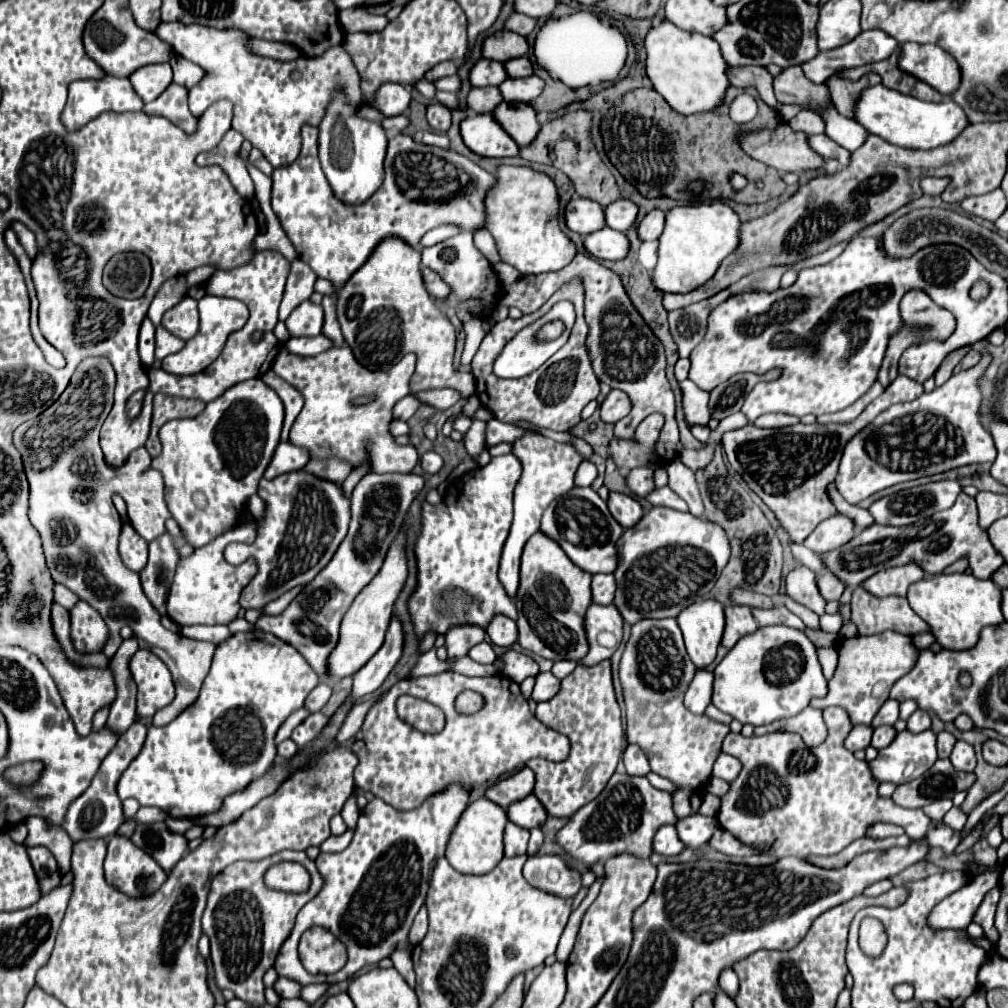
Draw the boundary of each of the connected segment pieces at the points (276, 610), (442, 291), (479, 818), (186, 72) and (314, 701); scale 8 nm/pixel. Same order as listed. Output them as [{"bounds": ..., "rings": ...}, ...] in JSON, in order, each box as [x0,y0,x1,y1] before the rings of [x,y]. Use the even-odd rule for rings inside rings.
[{"bounds":[262,586,304,615],"rings":[[[296,586],[296,588],[292,588],[292,590],[288,590],[286,594],[282,594],[280,598],[270,602],[270,604],[266,605],[264,607],[264,610],[262,610],[262,614],[268,614],[268,615],[278,615],[284,611],[284,608],[300,594],[300,590],[302,590],[304,586]]]},{"bounds":[422,268,452,302],"rings":[[[422,268],[422,274],[424,274],[424,284],[426,284],[428,294],[436,302],[446,302],[448,296],[452,294],[452,288],[440,278],[440,274],[434,272],[434,270],[430,270],[430,268]]]},{"bounds":[446,798,508,874],"rings":[[[488,798],[472,800],[462,812],[458,826],[452,834],[452,840],[446,848],[446,860],[460,874],[488,874],[498,862],[504,858],[504,828],[508,822],[508,814],[502,806],[490,802]]]},{"bounds":[170,58,205,90],"rings":[[[172,58],[170,64],[174,70],[174,82],[178,82],[180,86],[184,86],[188,90],[192,86],[196,86],[205,76],[205,71],[202,68],[198,68],[198,65],[192,64],[192,62],[186,62],[182,58]]]},{"bounds":[304,682,332,712],"rings":[[[320,682],[320,684],[308,694],[304,706],[306,706],[308,710],[312,710],[312,712],[318,712],[318,710],[328,702],[330,694],[332,694],[332,688],[330,688],[326,682]]]}]

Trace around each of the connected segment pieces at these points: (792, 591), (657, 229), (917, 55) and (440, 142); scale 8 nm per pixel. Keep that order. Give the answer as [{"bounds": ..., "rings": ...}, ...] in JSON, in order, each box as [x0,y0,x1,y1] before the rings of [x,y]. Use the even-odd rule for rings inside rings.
[{"bounds":[784,566,826,614],"rings":[[[798,566],[790,570],[784,586],[786,586],[786,594],[792,596],[796,602],[808,606],[816,614],[824,614],[826,600],[820,596],[818,586],[816,586],[816,574],[810,568]]]},{"bounds":[638,210,666,240],"rings":[[[652,210],[646,214],[646,218],[638,226],[638,236],[640,240],[658,240],[666,222],[666,212],[662,210]]]},{"bounds":[900,44,960,96],"rings":[[[902,44],[900,46],[900,66],[908,74],[912,72],[918,80],[928,82],[934,90],[950,96],[960,86],[960,66],[958,62],[940,46],[930,44]]]},{"bounds":[422,132,450,148],"rings":[[[424,132],[424,138],[422,138],[424,144],[430,144],[430,146],[440,146],[440,148],[450,148],[450,140],[446,134],[432,134],[432,132]]]}]

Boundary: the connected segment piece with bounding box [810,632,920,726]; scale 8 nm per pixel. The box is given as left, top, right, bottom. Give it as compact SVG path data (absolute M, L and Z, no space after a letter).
M882 632L876 636L856 636L844 640L838 646L840 662L834 678L828 682L828 694L824 698L816 698L810 702L814 708L842 706L850 714L854 724L870 726L880 706L888 700L888 690L892 684L902 678L916 664L920 648L914 646L912 638L900 632Z

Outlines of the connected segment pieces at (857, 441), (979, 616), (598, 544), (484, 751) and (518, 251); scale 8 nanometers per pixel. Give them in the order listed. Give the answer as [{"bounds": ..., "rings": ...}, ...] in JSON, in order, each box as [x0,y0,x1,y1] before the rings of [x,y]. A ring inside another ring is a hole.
[{"bounds":[836,339,996,504],"rings":[[[986,339],[972,345],[982,355],[974,368],[954,374],[944,386],[924,392],[912,402],[890,406],[846,444],[836,486],[848,504],[860,504],[868,496],[906,480],[932,476],[968,464],[994,462],[996,446],[980,418],[982,392],[978,386],[992,360],[987,345]]]},{"bounds":[908,574,1004,650],"rings":[[[936,574],[914,582],[908,590],[908,602],[912,610],[924,618],[936,640],[946,650],[966,650],[972,648],[984,626],[998,626],[1004,622],[1000,602],[1002,590],[992,580],[980,580],[972,574]]]},{"bounds":[540,488,624,574],"rings":[[[572,488],[566,496],[556,498],[542,516],[540,530],[550,534],[568,558],[590,574],[612,574],[618,568],[616,542],[624,534],[624,528],[612,518],[606,502],[592,488]]]},{"bounds":[340,672,570,810],"rings":[[[454,672],[398,680],[370,706],[358,734],[340,746],[352,750],[360,758],[360,764],[354,770],[356,786],[382,798],[396,810],[414,810],[422,806],[426,798],[440,794],[454,782],[472,792],[478,786],[492,784],[522,770],[532,758],[558,762],[570,754],[568,738],[542,724],[530,712],[516,682],[510,682],[510,678],[500,674],[490,678],[468,678]],[[460,690],[482,692],[486,698],[484,708],[470,716],[458,714],[454,710],[454,700]],[[400,694],[410,694],[436,704],[446,714],[444,730],[424,736],[420,730],[400,720],[394,706]]]},{"bounds":[484,166,574,276],"rings":[[[498,166],[496,182],[486,192],[486,224],[484,228],[494,236],[498,256],[502,262],[514,266],[522,276],[560,270],[574,258],[574,242],[560,230],[560,196],[554,180],[528,166]]]}]

